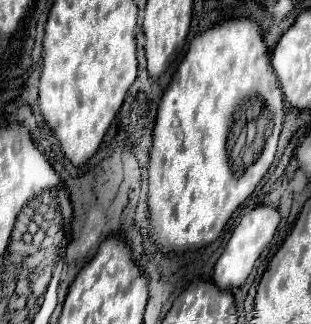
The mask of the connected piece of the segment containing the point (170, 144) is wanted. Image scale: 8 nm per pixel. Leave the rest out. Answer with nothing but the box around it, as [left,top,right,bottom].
[149,16,281,252]

